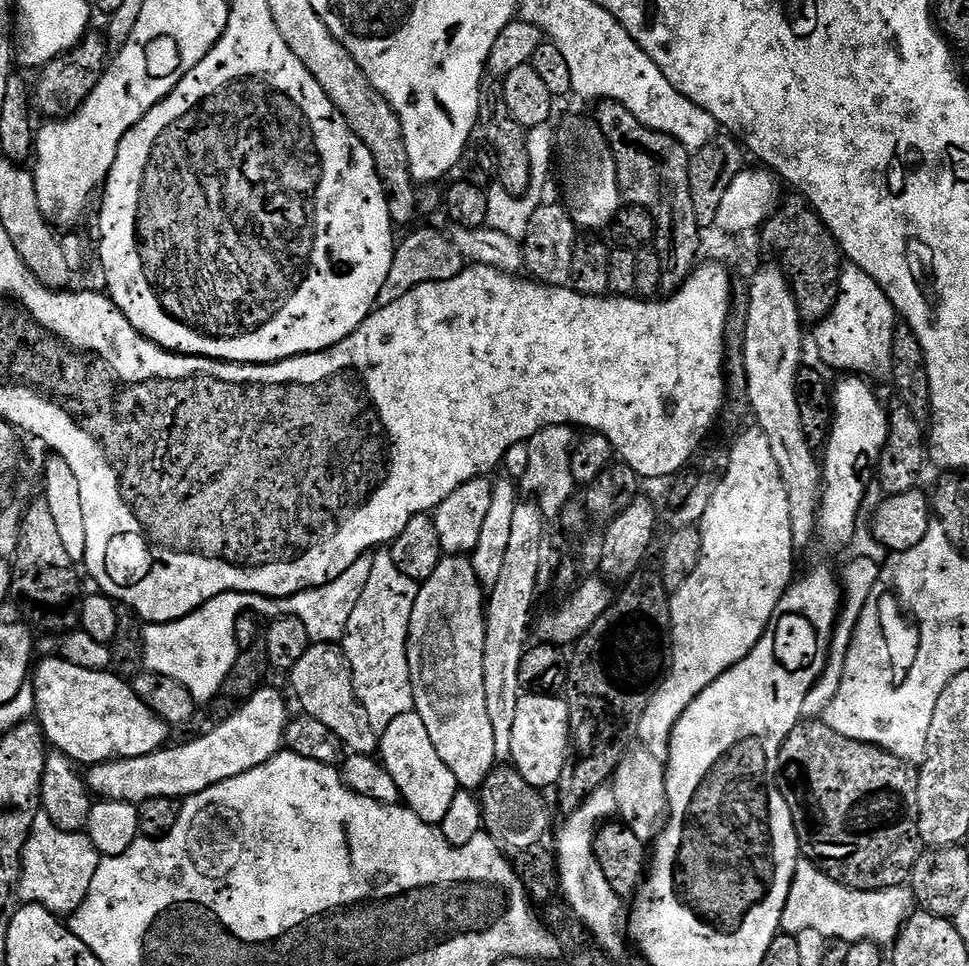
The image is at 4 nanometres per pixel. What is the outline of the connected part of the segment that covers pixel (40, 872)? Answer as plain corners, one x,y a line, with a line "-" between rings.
38,814
24,847
19,899
24,904
42,906
57,918
71,917
82,906
86,894
90,894
90,882
94,882
101,859
100,851
84,832
58,830
48,816

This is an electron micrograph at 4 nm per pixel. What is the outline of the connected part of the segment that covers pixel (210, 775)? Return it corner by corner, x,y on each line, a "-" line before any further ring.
261,686
253,696
248,697
237,707
240,709
233,716
226,717
213,732
208,732
205,736
190,741
189,744
174,745
175,743
173,743
171,746
165,746
157,752
151,752
138,758
105,760
103,764
91,765
86,772
89,793
106,800
117,800
139,806
150,798
187,798
218,782
229,780
238,774
262,766
285,747
284,733
288,730
290,719
290,711
288,712
288,704
284,701
283,694
268,687

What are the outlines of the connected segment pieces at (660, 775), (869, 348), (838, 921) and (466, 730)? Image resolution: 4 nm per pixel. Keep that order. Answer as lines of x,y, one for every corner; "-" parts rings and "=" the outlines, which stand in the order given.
635,746
629,752
625,751
620,757
614,770
610,787
616,803
616,816
638,834
645,842
655,841
664,827
668,815
668,799
666,798
666,767
665,761
654,758
650,750
643,746
=
849,263
841,267
836,305
827,318
814,328
816,352
821,360
819,363
825,369
833,368
839,374
859,374
873,381
887,381
892,374
897,323
896,307
890,298
886,298
882,286
878,286
878,282
874,282
874,278
870,278
870,274
866,274
866,270
856,264
=
801,858
794,870
790,898
786,898
786,906
782,910
780,932
797,934
802,930
818,930
829,941
849,946
865,942
888,946
900,935
913,911
914,897
907,887
860,892
857,888
847,888
837,880
831,880
811,860
=
445,555
437,564
430,578
420,584
420,593
414,602
414,614
410,618
410,630
408,631
408,665
410,666
410,678
414,690
414,711
420,715
422,722
426,722
426,730
434,741
434,750
442,757
442,762
454,774
457,785
464,790
479,790
486,782
486,778
497,767
498,761
494,754
494,730
491,729
490,714
486,711
486,680
482,678
482,658
486,650
486,590
478,582
478,574
474,574
474,566
468,556

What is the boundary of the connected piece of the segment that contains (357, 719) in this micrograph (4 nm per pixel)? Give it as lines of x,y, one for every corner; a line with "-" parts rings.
312,644
298,658
298,662
290,670
292,676
292,692
301,704
303,715
318,718
330,729
341,745
349,753
357,756
376,756
380,747
380,738
370,726
370,718
356,697
352,671
348,659
344,657
343,647
336,644

